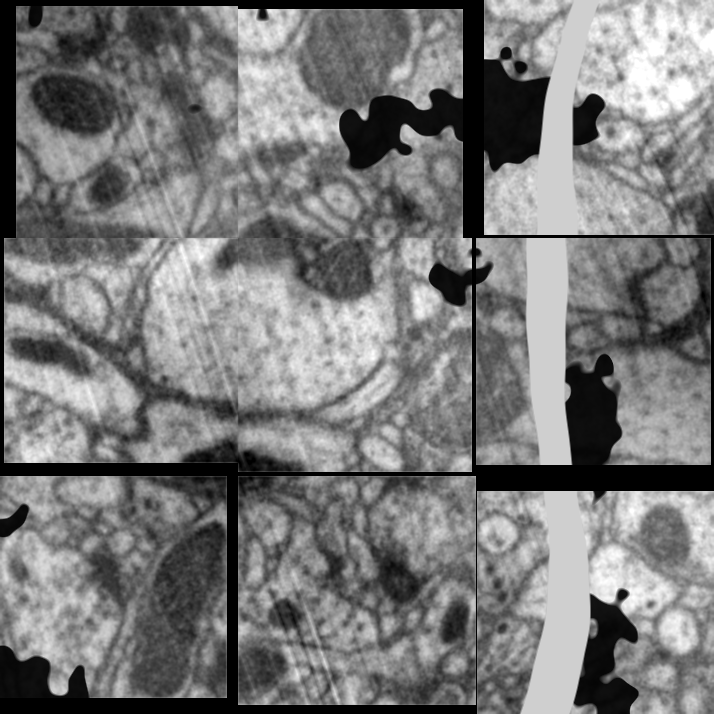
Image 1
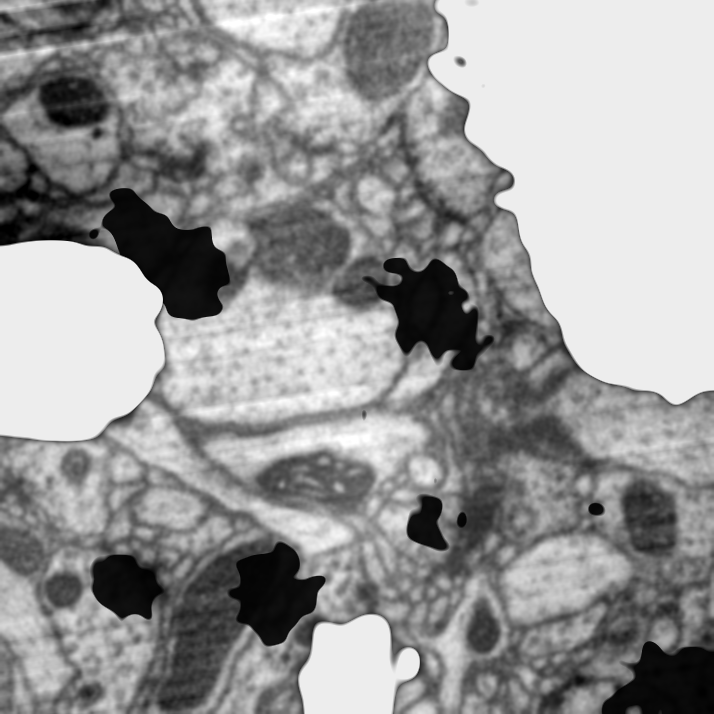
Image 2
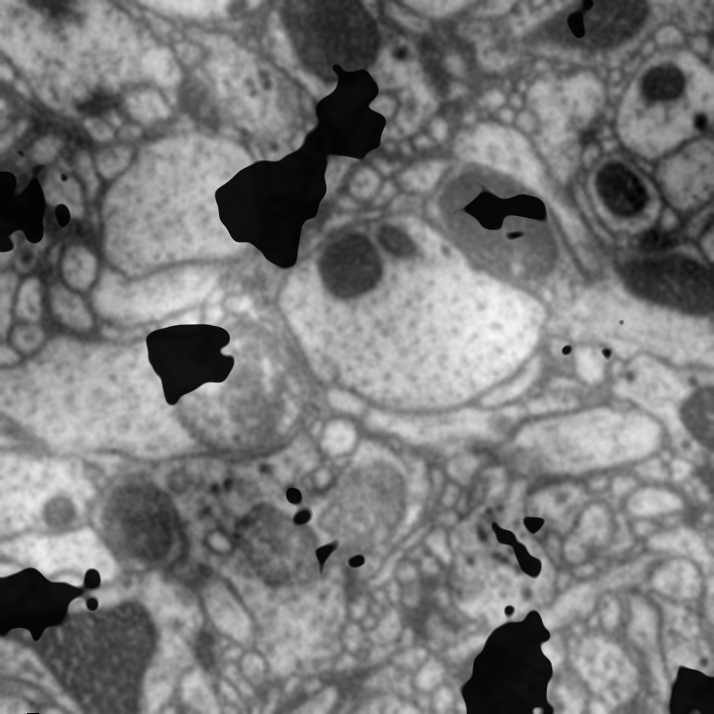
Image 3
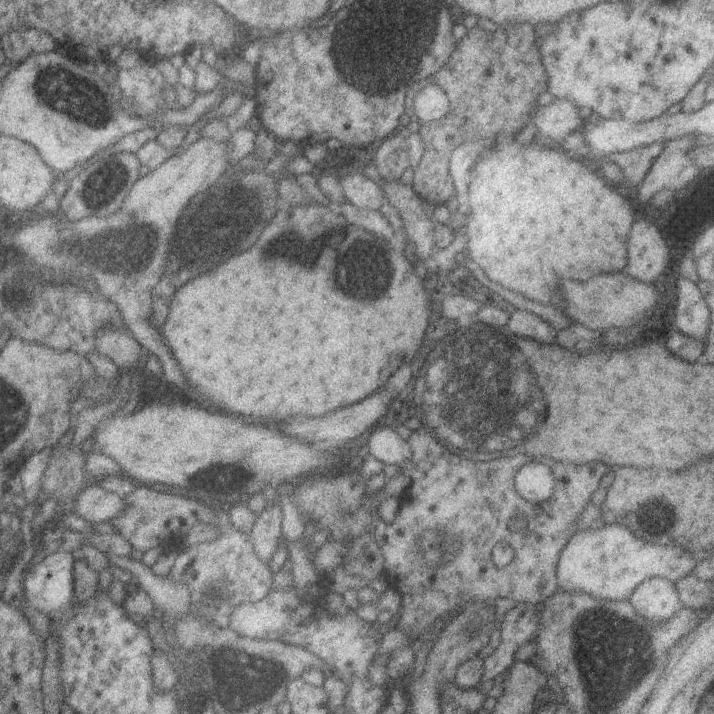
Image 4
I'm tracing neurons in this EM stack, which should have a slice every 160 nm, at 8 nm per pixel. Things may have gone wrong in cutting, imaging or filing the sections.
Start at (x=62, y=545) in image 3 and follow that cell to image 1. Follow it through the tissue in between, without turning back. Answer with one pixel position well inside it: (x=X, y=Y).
(x=617, y=583)

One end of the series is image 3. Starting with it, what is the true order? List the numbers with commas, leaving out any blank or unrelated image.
3, 4, 1, 2

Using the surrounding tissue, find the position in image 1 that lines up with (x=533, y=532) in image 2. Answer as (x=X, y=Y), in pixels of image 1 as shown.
(x=512, y=545)

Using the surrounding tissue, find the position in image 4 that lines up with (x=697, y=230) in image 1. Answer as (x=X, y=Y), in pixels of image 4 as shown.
(x=664, y=232)

